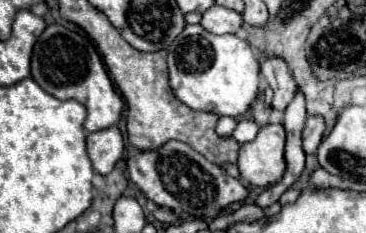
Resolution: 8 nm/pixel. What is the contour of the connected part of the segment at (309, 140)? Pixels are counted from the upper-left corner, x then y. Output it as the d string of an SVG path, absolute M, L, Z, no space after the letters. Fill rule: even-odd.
M312 115L306 119L306 127L302 133L302 141L304 141L304 151L306 153L314 153L324 137L326 131L326 121L320 115Z

